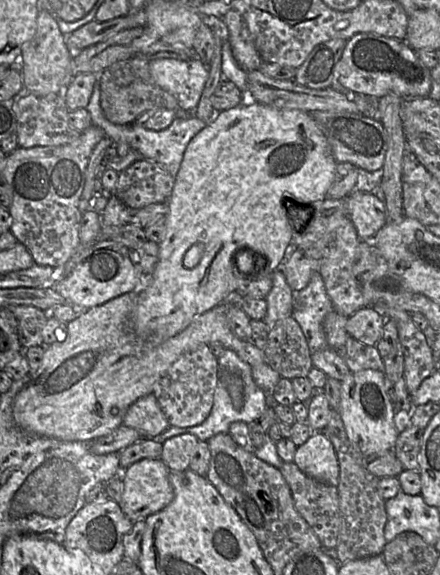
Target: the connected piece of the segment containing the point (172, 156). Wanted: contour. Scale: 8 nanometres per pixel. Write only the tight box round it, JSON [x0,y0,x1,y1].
[87,74,208,177]

